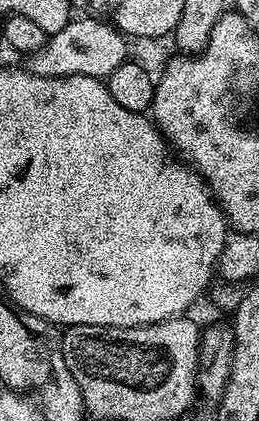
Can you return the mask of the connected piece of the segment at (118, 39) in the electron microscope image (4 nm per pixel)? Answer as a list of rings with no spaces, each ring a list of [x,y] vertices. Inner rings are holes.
[[[89,16],[70,19],[63,30],[46,39],[43,50],[31,58],[31,71],[37,76],[95,76],[108,78],[111,70],[126,63],[126,37],[112,23],[93,20]]]

